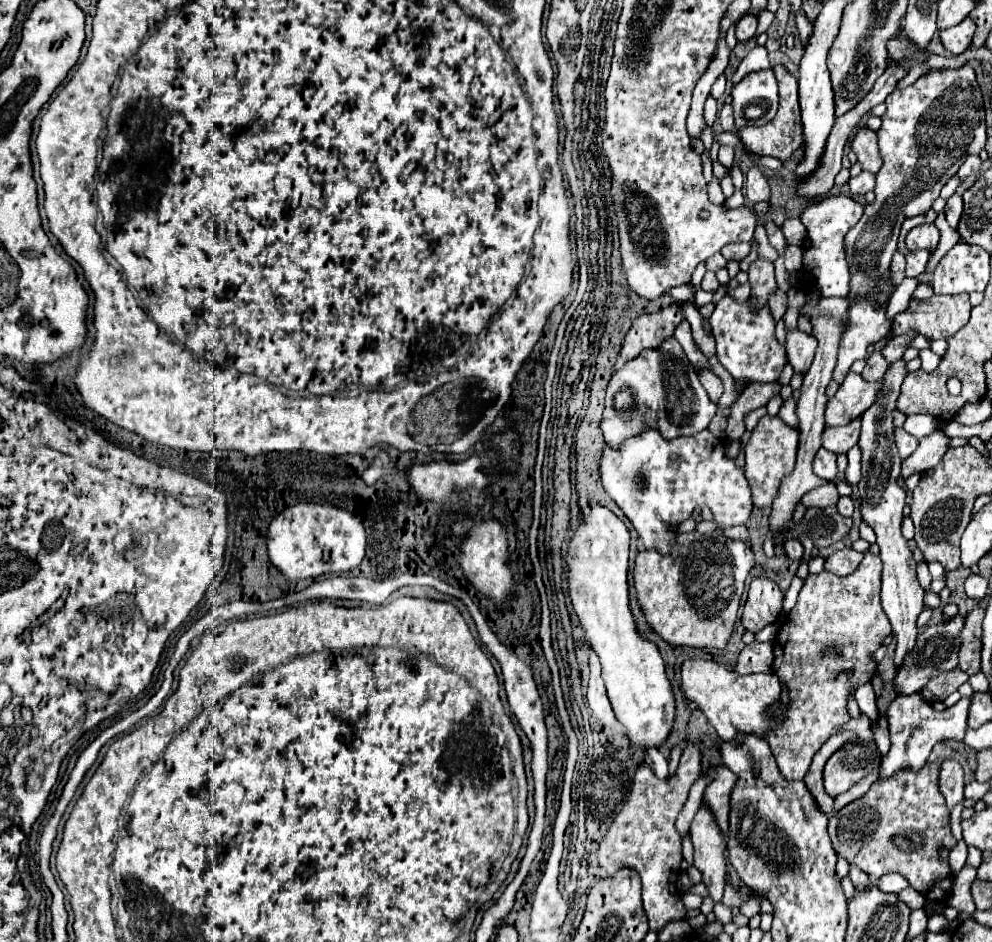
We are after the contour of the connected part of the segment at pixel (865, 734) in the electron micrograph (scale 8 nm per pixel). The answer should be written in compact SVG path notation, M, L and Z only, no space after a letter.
M861 715L859 719L851 719L851 723L847 723L847 727L843 729L851 729L857 733L857 737L861 739L873 739L873 723L867 715Z

